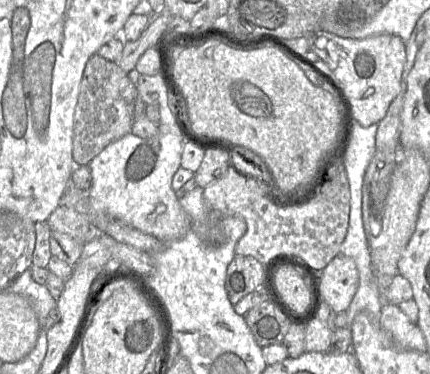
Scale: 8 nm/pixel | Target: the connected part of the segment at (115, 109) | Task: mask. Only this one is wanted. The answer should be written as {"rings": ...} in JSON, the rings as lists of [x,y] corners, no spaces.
{"rings":[[[97,54],[89,58],[74,113],[74,166],[88,165],[107,145],[131,132],[136,96],[136,85],[117,62],[108,61]]]}

